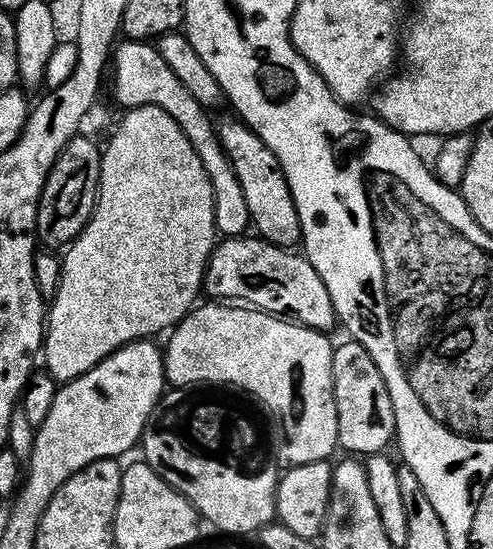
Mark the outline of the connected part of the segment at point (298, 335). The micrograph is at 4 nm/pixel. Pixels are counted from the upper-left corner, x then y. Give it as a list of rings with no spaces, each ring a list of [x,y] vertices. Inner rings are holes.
[[[205,301],[194,306],[193,310],[181,318],[181,322],[168,332],[169,344],[164,344],[163,354],[165,356],[165,377],[174,388],[189,389],[192,383],[230,383],[233,387],[242,387],[245,391],[250,391],[257,399],[262,399],[271,410],[277,414],[277,419],[281,422],[281,431],[285,434],[285,440],[275,451],[275,458],[278,464],[286,468],[295,465],[307,465],[311,461],[320,459],[328,460],[332,451],[338,450],[337,446],[337,414],[335,413],[335,397],[333,396],[333,374],[331,373],[331,361],[333,360],[334,344],[329,343],[329,335],[324,331],[316,331],[310,327],[304,327],[302,323],[294,323],[288,318],[280,315],[270,315],[267,311],[258,311],[248,305],[230,305],[225,301]]]

